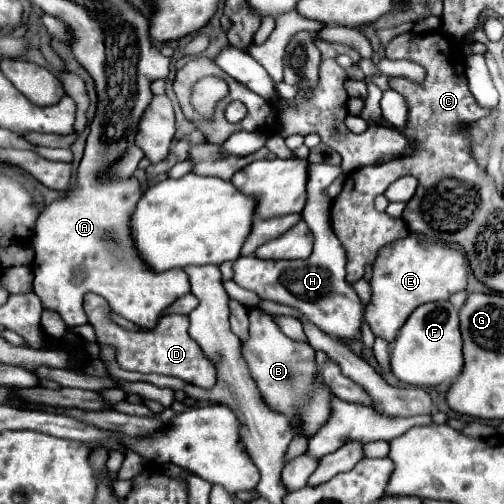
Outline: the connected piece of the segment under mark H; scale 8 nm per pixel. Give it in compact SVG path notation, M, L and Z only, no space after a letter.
M308 162L308 200L302 212L308 228L314 234L314 252L308 260L260 260L256 256L240 256L234 262L234 280L242 288L248 288L262 296L284 306L296 308L302 316L312 320L322 332L338 340L356 340L364 320L364 304L356 290L346 282L346 250L330 224L330 196L326 188L342 172L340 166L314 164Z

